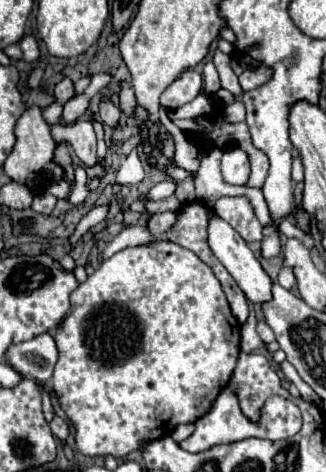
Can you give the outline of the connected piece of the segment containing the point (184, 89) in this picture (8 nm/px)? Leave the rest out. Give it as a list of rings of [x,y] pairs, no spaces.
[[[187,69],[183,71],[161,95],[161,107],[165,109],[179,109],[185,103],[193,101],[199,93],[201,93],[201,85],[203,85],[203,77],[195,71],[195,69]]]

